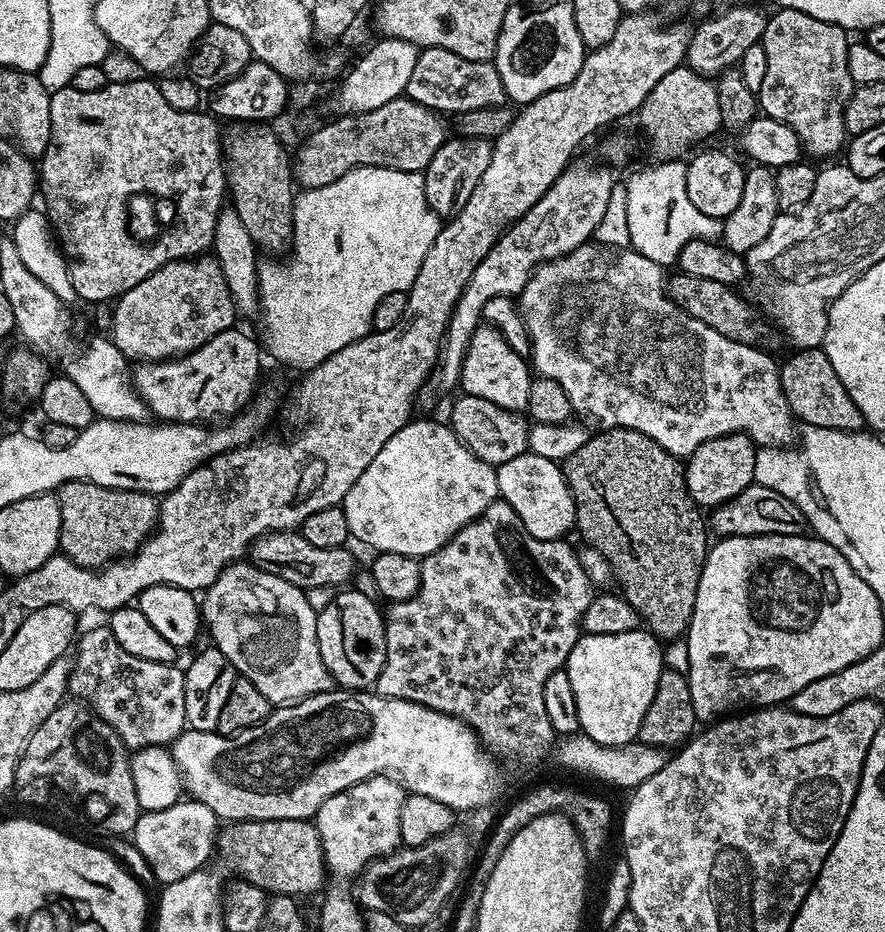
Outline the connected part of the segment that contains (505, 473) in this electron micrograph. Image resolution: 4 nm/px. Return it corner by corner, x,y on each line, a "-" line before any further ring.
526,451
516,455
510,462
497,465
496,477
499,497
515,510
521,527
528,535
539,540
556,540
565,537
566,532
575,527
575,501
557,461

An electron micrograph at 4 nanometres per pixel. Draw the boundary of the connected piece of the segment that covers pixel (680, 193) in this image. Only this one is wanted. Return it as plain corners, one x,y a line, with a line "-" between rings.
680,158
652,162
649,168
634,173
624,188
624,220
628,223
631,251
661,266
675,265
680,251
691,240
715,241
724,235
721,221
702,214
690,202
690,194
686,194
687,169
687,163

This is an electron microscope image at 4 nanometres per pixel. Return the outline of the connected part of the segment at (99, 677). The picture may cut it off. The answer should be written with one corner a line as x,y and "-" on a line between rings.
106,626
92,628
83,636
84,633
74,648
69,693
94,709
120,735
125,748
163,748
186,731
183,667
134,658
134,654
122,650
118,638

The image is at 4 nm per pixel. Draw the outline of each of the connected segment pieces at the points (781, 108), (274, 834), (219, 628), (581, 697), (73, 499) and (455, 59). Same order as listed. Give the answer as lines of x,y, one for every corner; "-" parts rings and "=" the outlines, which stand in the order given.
780,8
776,13
768,16
768,25
764,28
763,46
766,50
766,78
762,78
762,86
758,93
758,108
761,113
770,118
774,118
778,122
788,124
796,131
800,139
803,151
808,152
812,156
832,156
836,151
843,149
846,144
846,133
844,131
844,107
846,102
852,96
853,82
850,78
850,70
848,69
848,46
850,43
849,33
845,29
840,28
837,24
830,22
822,22
818,18
810,18
810,14
802,14
802,10
794,10
793,8
=
238,820
228,822
219,829
216,848
228,859
237,877
249,880
254,886
269,894
281,894
303,898
316,892
324,884
326,865
320,831
312,820
=
251,562
229,566
202,596
202,620
206,632
212,635
211,643
274,706
333,691
332,674
319,653
317,615
307,601
305,589
=
648,630
623,632
622,634
584,634
570,650
566,671
574,699
578,704
580,732
594,742
606,746
633,743
639,737
642,718
654,702
654,690
666,661
660,657
661,641
=
75,480
58,489
58,499
59,551
83,568
103,568
117,558
131,556
156,531
160,518
160,505
151,492
103,488
85,480
=
426,48
420,52
418,62
414,62
414,70
410,74
410,82
406,82
406,96
407,99
441,114
459,114
466,110
509,103
502,78
492,60
462,58
441,48

